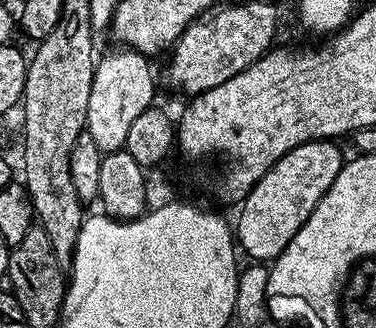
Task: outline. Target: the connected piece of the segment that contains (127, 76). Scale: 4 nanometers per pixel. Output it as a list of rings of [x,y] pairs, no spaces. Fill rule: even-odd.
[[[126,47],[98,58],[93,75],[93,91],[89,91],[89,111],[87,112],[86,132],[93,135],[93,143],[102,153],[112,153],[123,148],[129,136],[129,127],[141,111],[152,108],[155,97],[155,77],[146,56]]]

